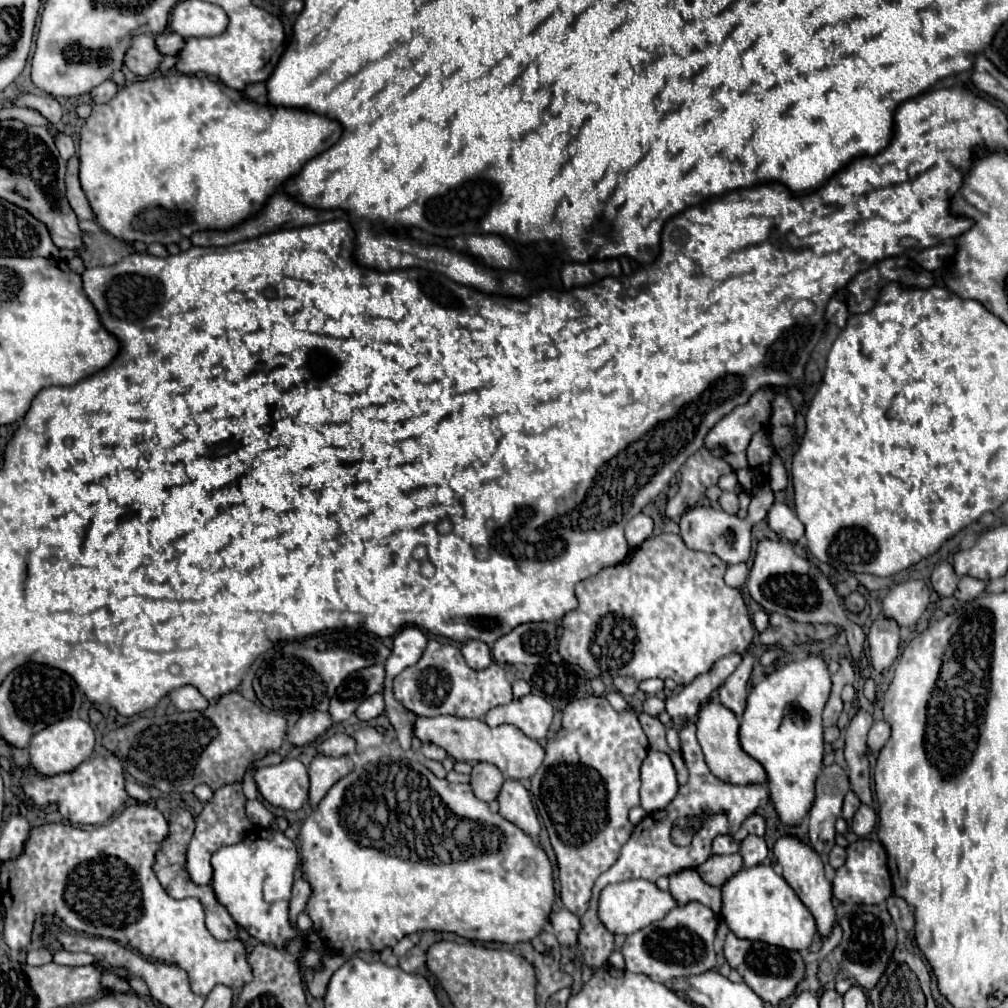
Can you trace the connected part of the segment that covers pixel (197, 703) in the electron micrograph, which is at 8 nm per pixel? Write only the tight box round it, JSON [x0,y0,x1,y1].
[170,686,208,710]

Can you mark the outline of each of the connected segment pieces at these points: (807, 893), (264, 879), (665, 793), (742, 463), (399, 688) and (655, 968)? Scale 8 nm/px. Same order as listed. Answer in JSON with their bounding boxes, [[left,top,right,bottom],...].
[[774,836,836,938],[212,830,298,946],[640,750,678,812],[704,386,774,472],[392,640,512,718],[622,902,716,982]]

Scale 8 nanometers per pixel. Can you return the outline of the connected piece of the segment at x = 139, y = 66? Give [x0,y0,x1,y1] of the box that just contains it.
[124,34,162,76]

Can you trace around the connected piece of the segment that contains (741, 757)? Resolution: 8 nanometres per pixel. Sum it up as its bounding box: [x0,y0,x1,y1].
[696,702,766,784]

